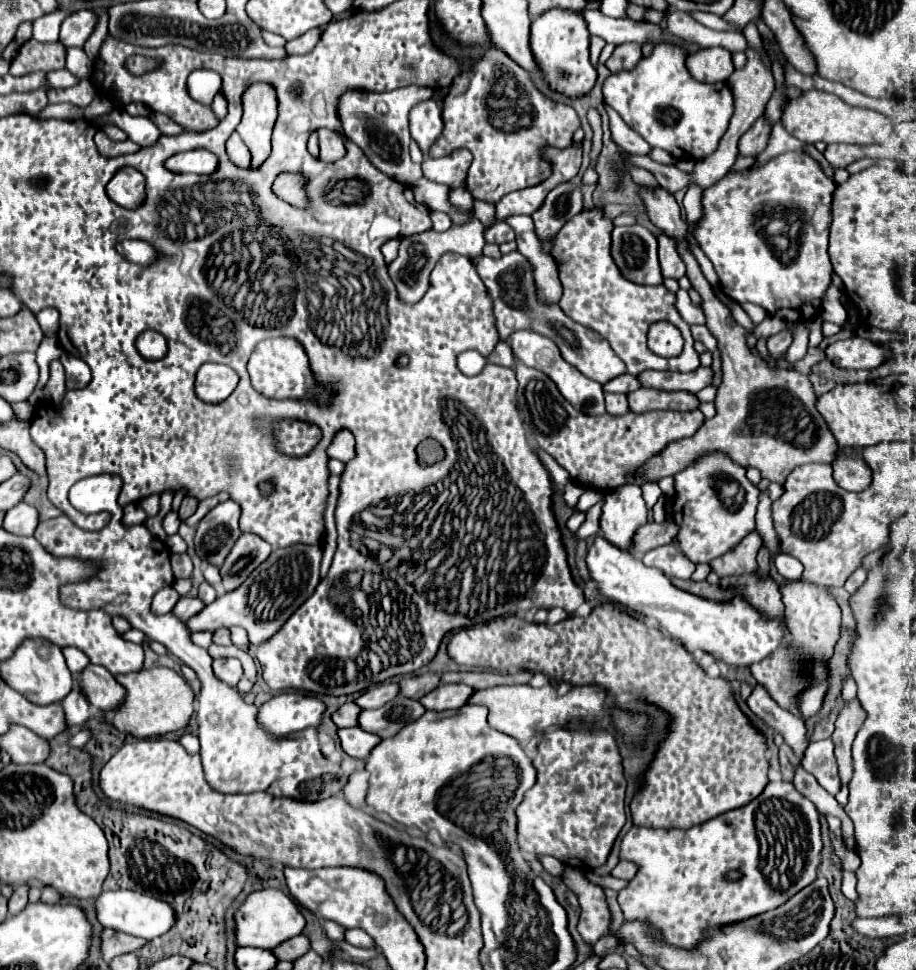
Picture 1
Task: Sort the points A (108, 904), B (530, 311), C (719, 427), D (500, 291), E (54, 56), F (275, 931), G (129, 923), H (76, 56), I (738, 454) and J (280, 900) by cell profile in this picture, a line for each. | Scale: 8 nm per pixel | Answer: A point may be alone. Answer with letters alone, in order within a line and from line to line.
A G
B D
C I
E
F J
H

